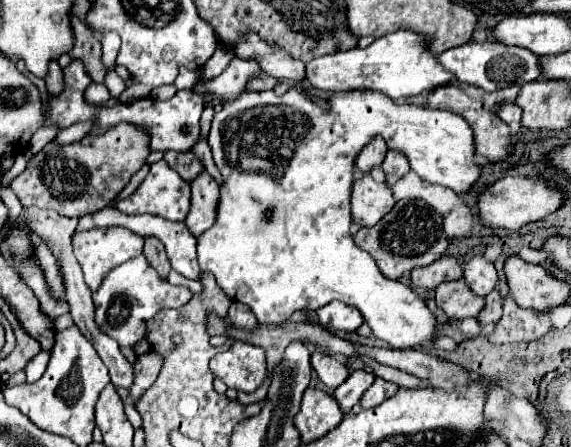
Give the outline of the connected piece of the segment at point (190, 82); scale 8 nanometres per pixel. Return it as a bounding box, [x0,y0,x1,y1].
[174,67,201,90]

